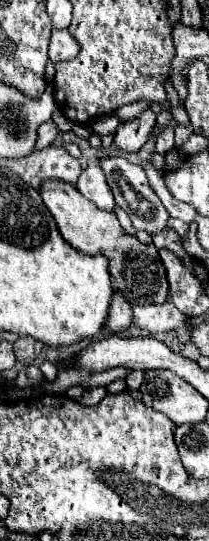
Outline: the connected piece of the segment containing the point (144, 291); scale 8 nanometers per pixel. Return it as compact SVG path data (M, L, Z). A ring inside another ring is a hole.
M46 179L40 187L40 195L44 205L56 219L56 225L62 237L82 253L96 255L102 253L110 259L110 273L116 281L116 289L130 299L130 305L144 305L144 303L164 303L168 299L168 281L162 261L154 245L140 243L134 235L128 235L116 213L100 211L94 203L90 203L82 193L78 193L76 185L60 181L60 179Z

